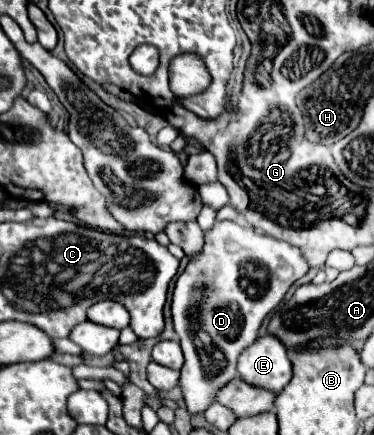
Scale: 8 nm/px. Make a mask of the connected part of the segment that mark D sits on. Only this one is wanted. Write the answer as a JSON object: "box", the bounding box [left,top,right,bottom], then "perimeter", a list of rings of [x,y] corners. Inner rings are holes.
{"box":[172,220,308,414],"perimeter":[[[230,220],[214,222],[212,230],[204,234],[204,248],[196,260],[190,260],[180,274],[172,296],[174,330],[180,336],[184,352],[184,366],[180,370],[180,386],[190,414],[206,410],[214,402],[214,394],[232,378],[238,376],[236,360],[248,348],[258,334],[262,320],[280,304],[288,288],[308,272],[308,264],[300,256],[300,250],[288,242],[268,237],[252,226],[240,226]],[[264,268],[268,268],[268,288],[264,288]]]}

